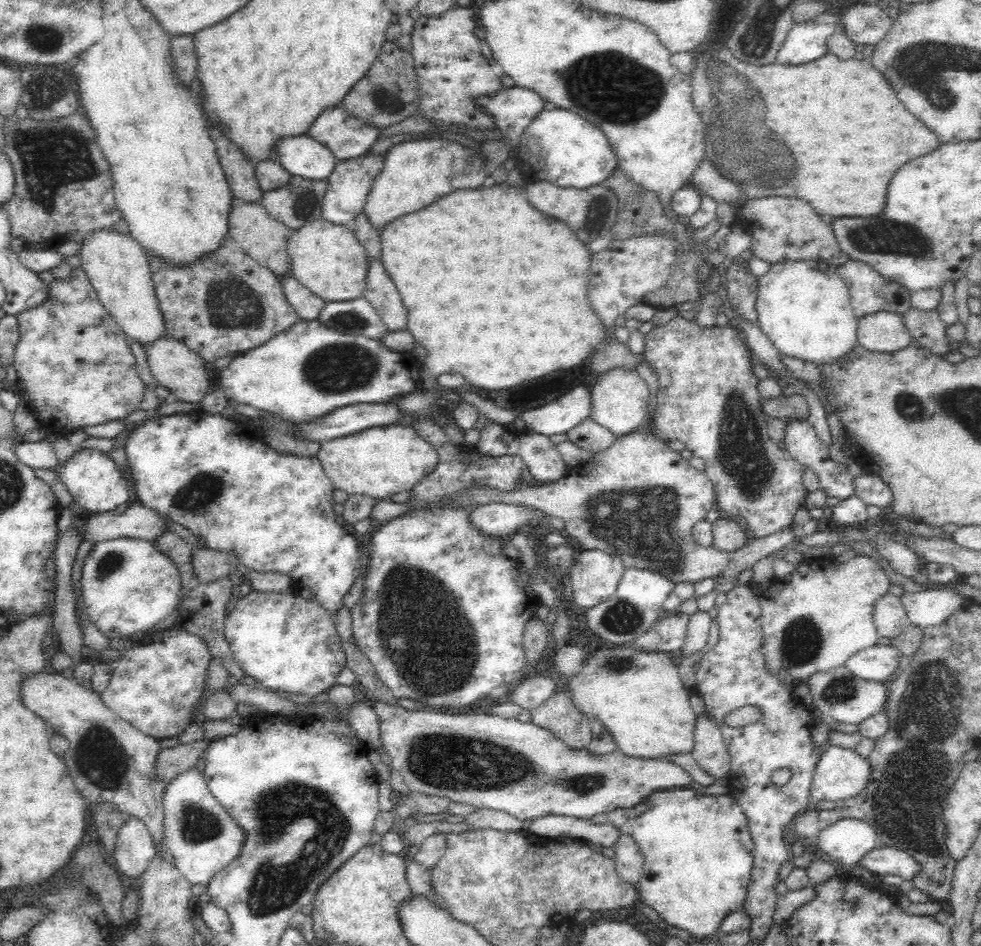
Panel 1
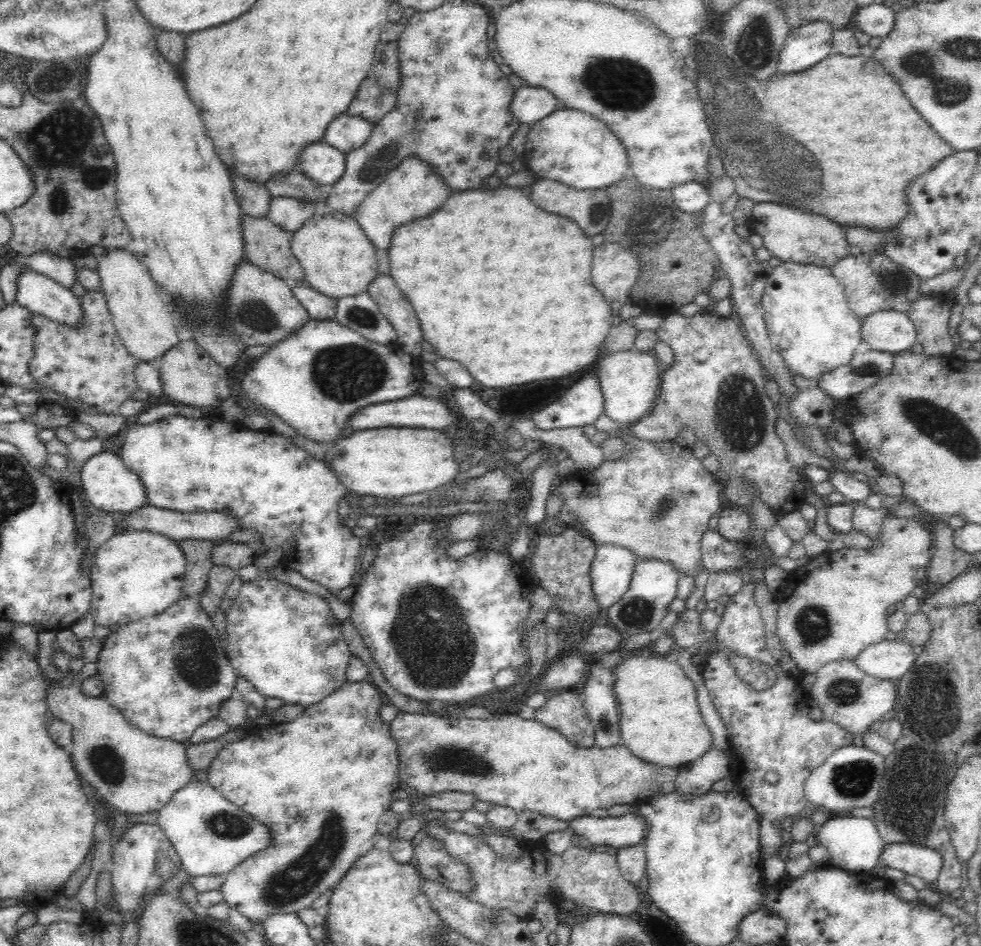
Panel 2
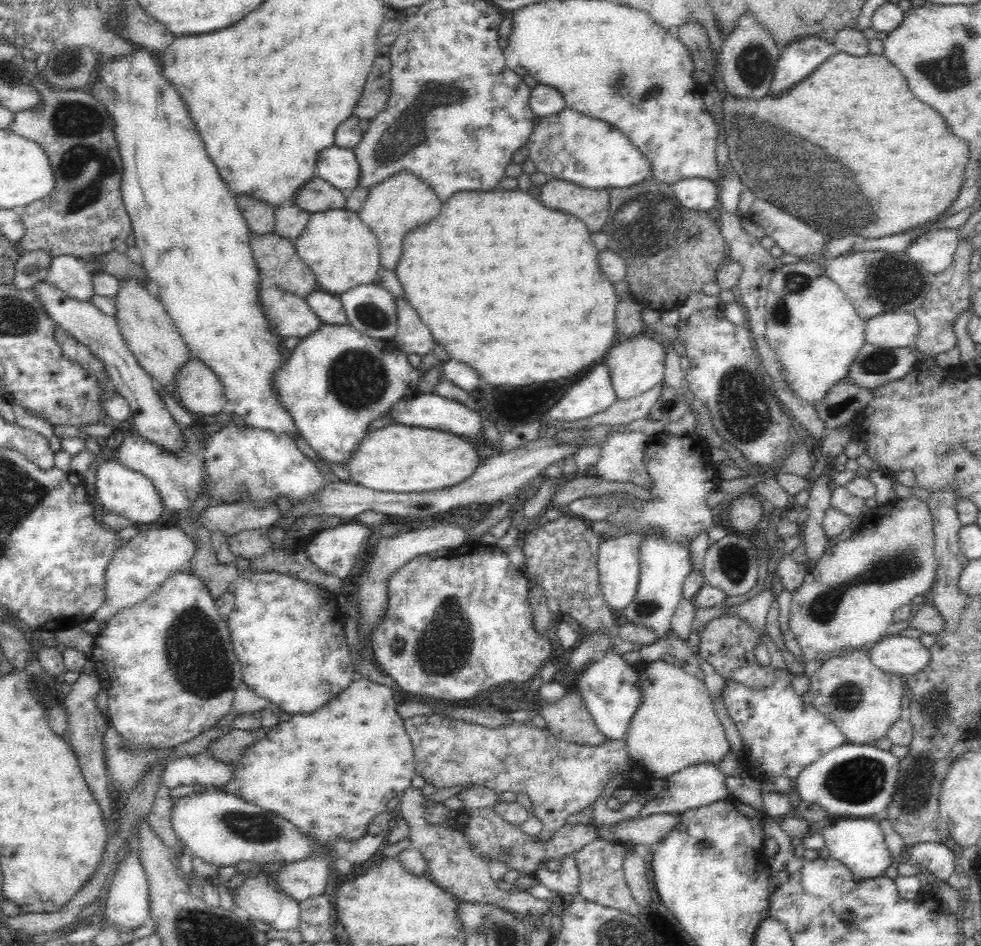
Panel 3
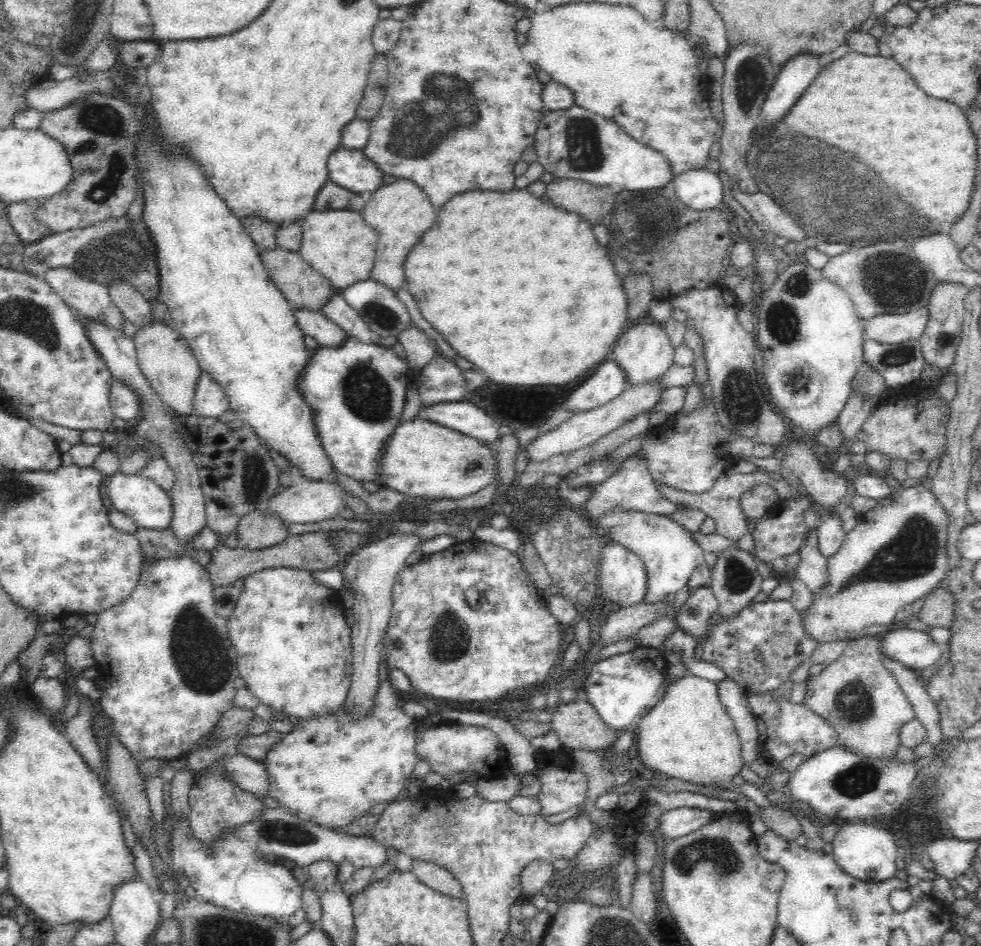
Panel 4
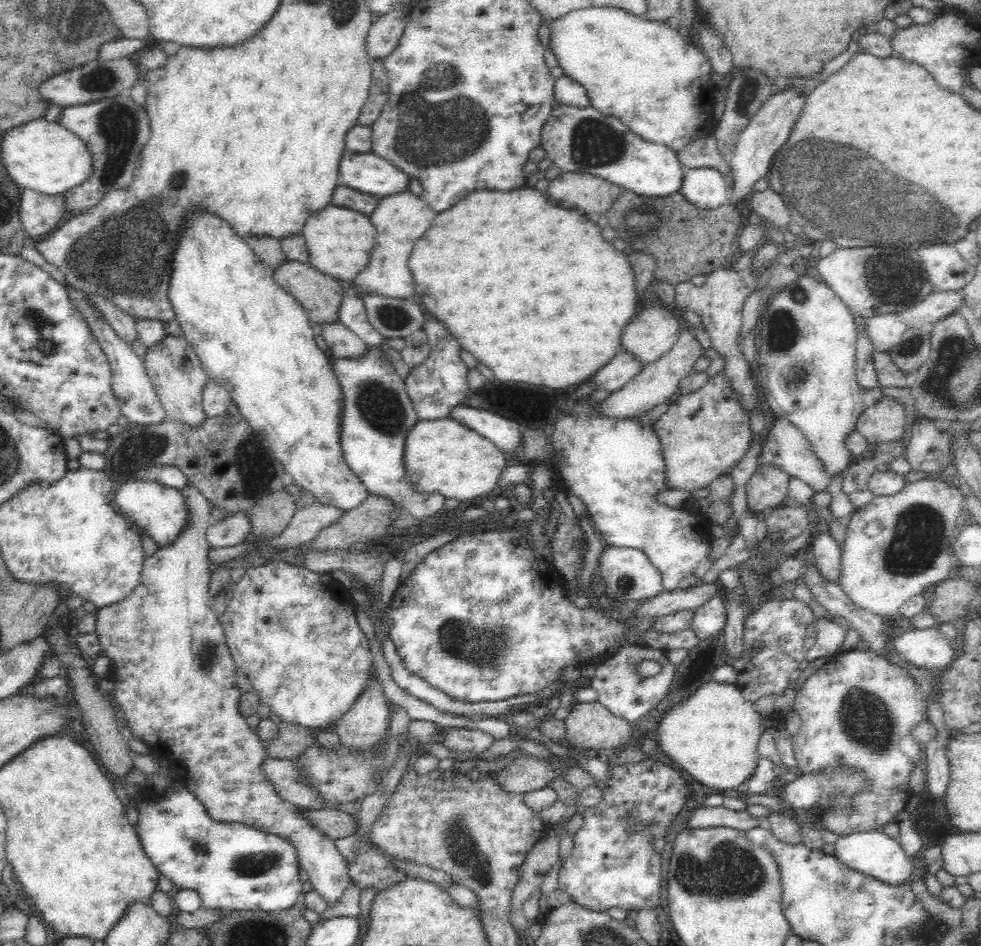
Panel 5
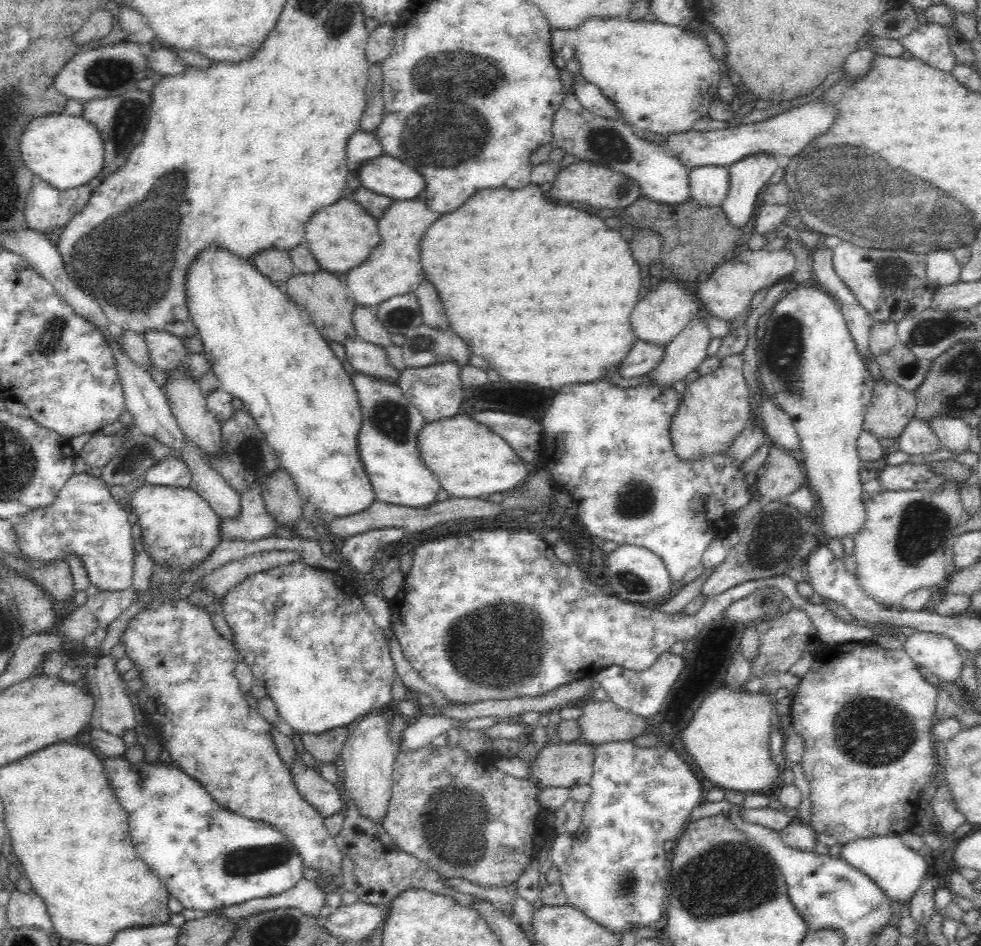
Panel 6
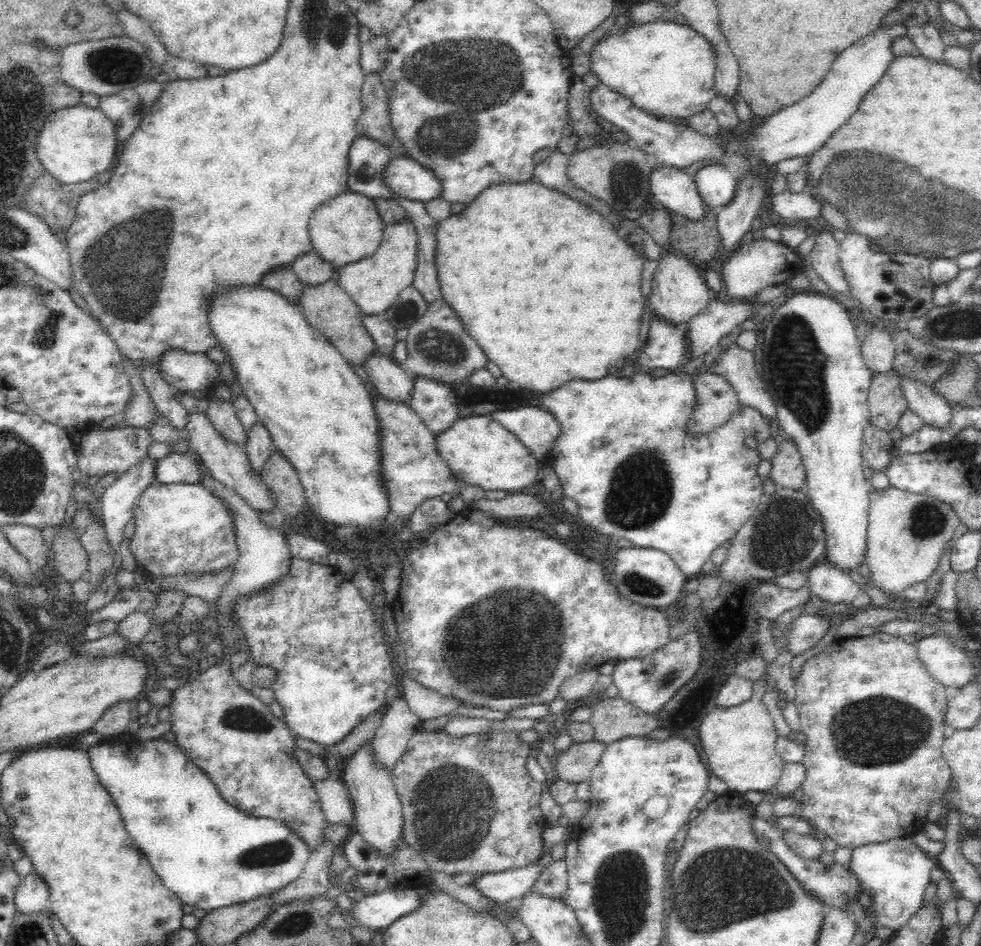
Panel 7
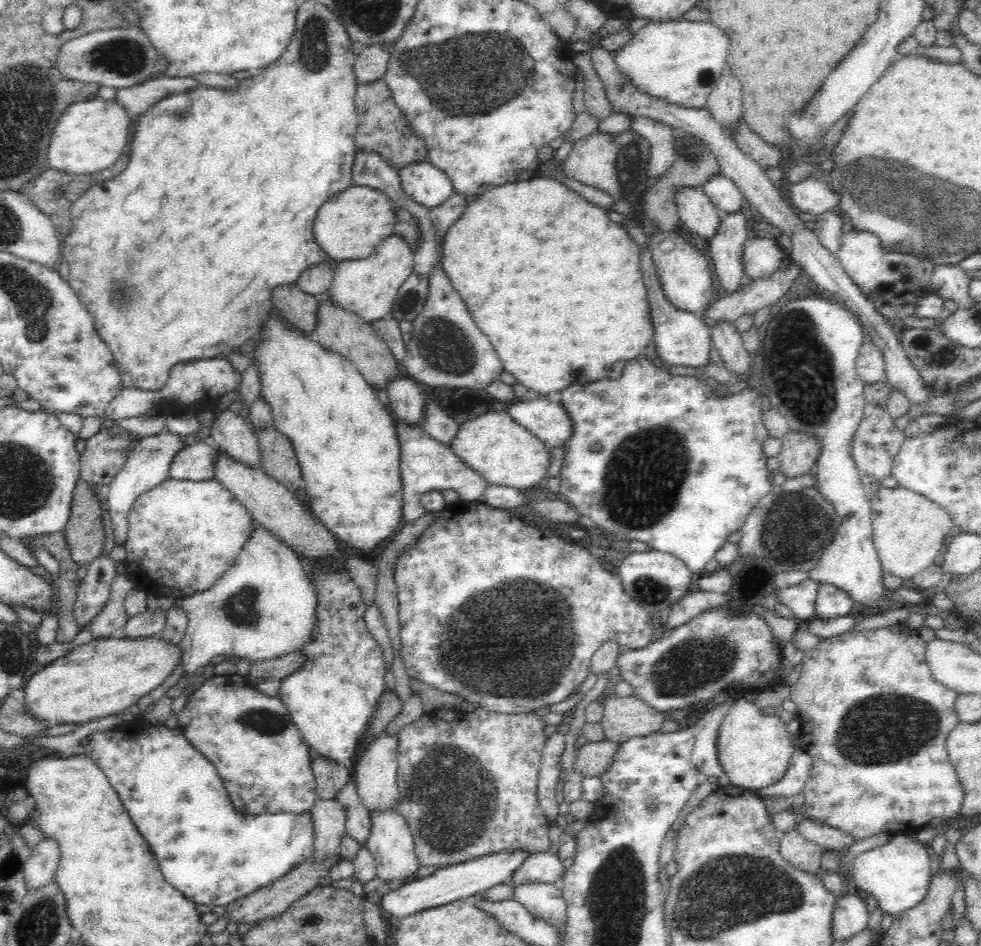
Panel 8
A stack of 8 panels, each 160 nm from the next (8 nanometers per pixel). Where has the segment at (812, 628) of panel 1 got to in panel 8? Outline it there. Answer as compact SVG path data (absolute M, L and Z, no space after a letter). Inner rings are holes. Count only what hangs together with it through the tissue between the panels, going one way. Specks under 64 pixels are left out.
M897 485L894 488L873 487L870 490L873 515L873 543L884 572L898 576L905 583L915 574L939 563L948 540L956 532L950 514L929 498Z

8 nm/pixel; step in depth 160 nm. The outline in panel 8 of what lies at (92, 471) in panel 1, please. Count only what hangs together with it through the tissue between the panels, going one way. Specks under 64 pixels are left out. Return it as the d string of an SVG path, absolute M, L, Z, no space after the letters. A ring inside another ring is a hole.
M168 477L162 484L155 486L152 490L142 493L132 505L129 512L129 530L127 539L123 542L126 549L126 574L135 581L136 588L144 590L147 594L155 595L156 597L172 596L173 598L187 597L203 590L208 590L229 568L234 564L238 553L240 552L246 538L254 529L254 521L250 513L246 512L246 507L238 502L234 495L222 486L222 483L216 479L189 481L189 480L174 480Z

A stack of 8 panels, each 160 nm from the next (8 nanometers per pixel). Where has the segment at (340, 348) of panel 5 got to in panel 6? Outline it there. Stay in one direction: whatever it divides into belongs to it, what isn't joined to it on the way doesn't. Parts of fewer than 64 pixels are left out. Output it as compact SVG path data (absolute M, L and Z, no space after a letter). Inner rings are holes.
M357 335L346 336L342 342L345 352L345 364L349 370L369 374L370 377L386 379L390 383L399 380L400 371L388 363L386 351L381 346L362 340Z

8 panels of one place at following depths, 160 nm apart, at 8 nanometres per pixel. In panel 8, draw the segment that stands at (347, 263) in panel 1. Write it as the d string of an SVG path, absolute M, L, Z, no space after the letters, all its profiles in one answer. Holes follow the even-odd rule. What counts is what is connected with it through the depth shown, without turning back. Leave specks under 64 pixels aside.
M351 184L320 205L314 218L314 240L333 263L366 258L384 238L393 234L395 208L388 195L367 186Z

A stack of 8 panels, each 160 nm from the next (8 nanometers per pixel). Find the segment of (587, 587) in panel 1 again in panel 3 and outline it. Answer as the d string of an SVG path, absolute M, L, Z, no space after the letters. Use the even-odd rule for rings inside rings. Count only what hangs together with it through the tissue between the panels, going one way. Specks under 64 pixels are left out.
M635 531L630 533L630 536L620 536L620 538L603 536L599 546L597 569L600 589L602 589L606 603L614 611L622 611L624 606L632 602L636 594L640 572L640 545L644 536L642 532L644 531Z

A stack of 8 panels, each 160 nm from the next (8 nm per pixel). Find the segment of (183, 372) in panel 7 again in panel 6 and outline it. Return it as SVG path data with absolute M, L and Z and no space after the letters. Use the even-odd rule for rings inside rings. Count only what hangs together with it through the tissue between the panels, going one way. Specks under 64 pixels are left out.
M144 330L142 332L151 363L168 371L172 368L185 368L194 379L210 371L210 364L201 353L192 354L184 347L182 339L165 330Z

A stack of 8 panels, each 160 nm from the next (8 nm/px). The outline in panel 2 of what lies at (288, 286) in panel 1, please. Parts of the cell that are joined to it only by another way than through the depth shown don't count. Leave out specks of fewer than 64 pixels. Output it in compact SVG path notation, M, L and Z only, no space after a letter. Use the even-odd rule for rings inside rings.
M303 283L292 284L291 291L298 302L304 306L309 318L320 320L334 317L337 299L327 297Z

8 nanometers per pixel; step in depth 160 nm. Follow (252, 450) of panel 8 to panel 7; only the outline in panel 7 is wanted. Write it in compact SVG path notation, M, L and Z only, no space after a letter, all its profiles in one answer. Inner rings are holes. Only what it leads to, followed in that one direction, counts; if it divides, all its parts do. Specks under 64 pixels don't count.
M218 398L210 400L207 418L226 440L242 445L244 438L247 438L244 428L241 428L239 419L236 417L233 402Z

